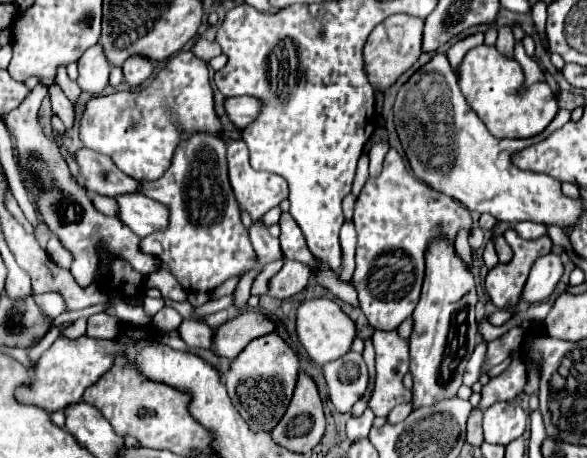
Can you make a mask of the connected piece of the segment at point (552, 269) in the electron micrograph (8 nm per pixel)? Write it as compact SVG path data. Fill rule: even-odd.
M547 254L539 258L529 274L527 286L523 290L525 302L543 302L547 300L563 276L563 262L557 254Z

